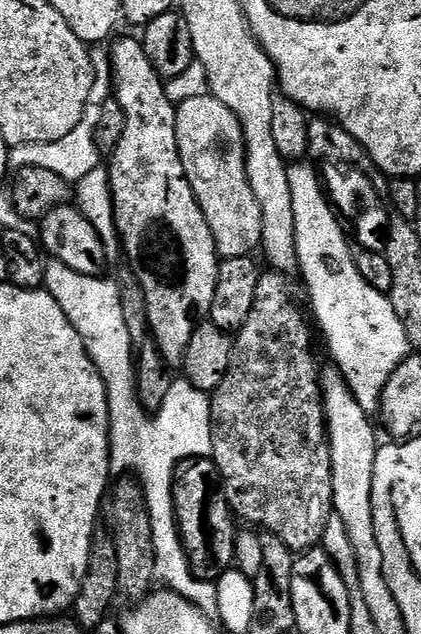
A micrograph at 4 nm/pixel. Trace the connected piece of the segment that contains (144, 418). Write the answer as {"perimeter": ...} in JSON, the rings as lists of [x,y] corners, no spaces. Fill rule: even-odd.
{"perimeter":[[[50,261],[46,264],[44,287],[60,305],[60,309],[64,309],[64,317],[72,321],[76,333],[80,333],[84,349],[88,357],[92,357],[106,386],[110,410],[110,470],[114,473],[136,473],[138,482],[142,484],[152,525],[157,582],[184,597],[203,615],[217,616],[218,588],[211,580],[197,579],[192,573],[186,550],[182,547],[182,538],[178,536],[172,501],[174,471],[179,463],[185,459],[213,456],[210,395],[187,383],[185,378],[178,377],[170,384],[164,405],[149,415],[138,400],[138,386],[134,380],[134,352],[127,326],[124,325],[120,289],[115,280],[110,277],[81,275],[68,269],[68,265]]]}

